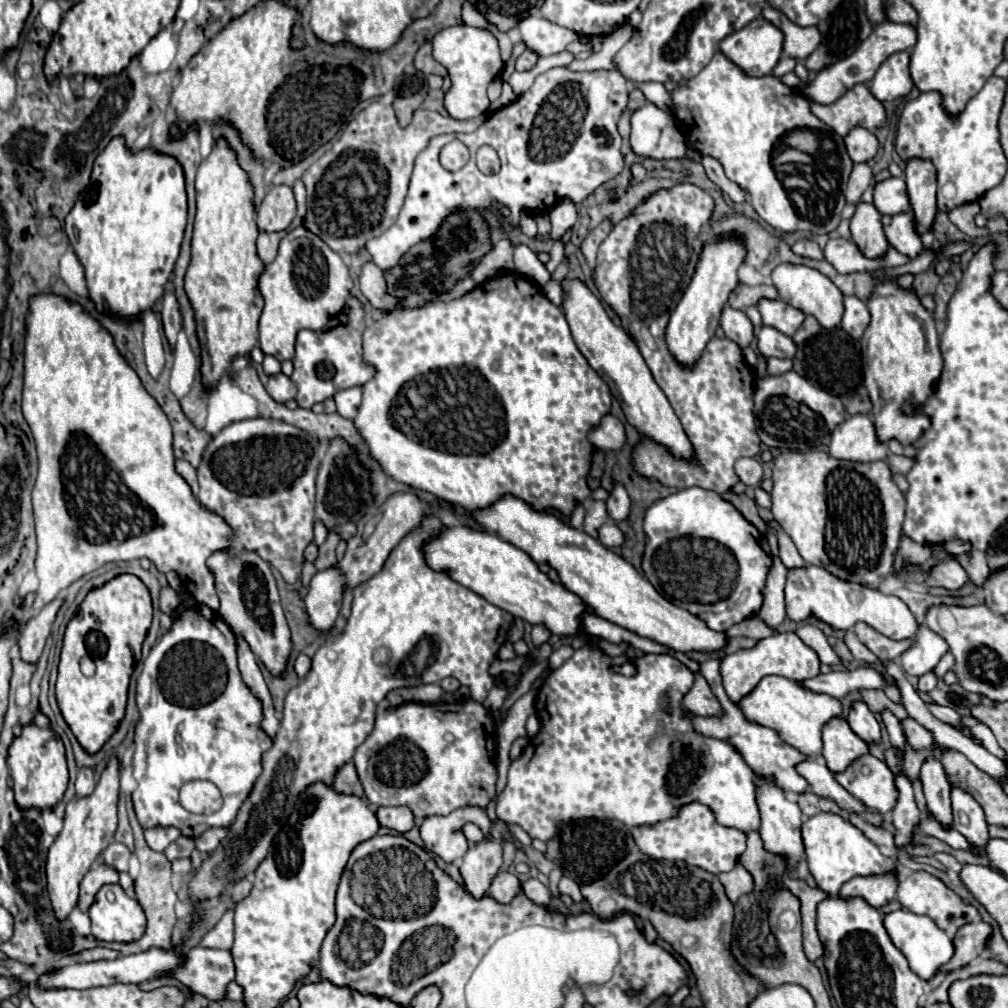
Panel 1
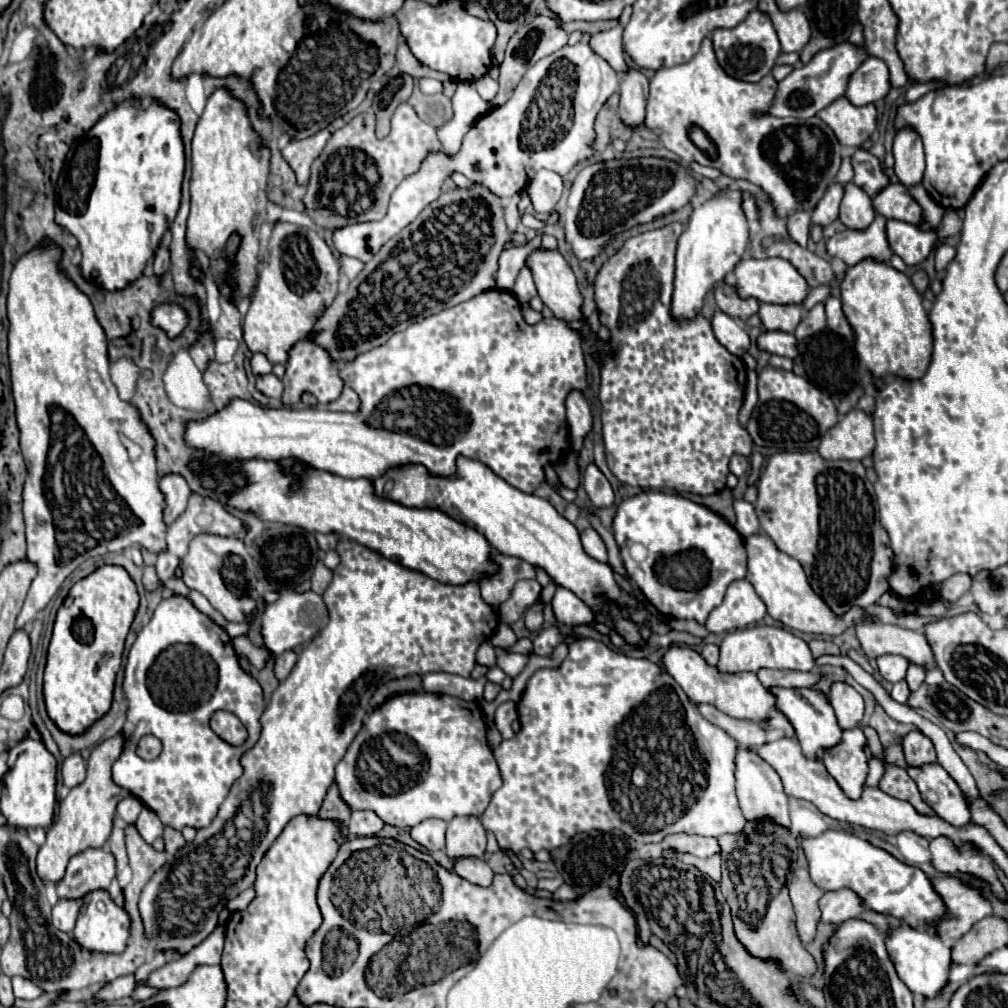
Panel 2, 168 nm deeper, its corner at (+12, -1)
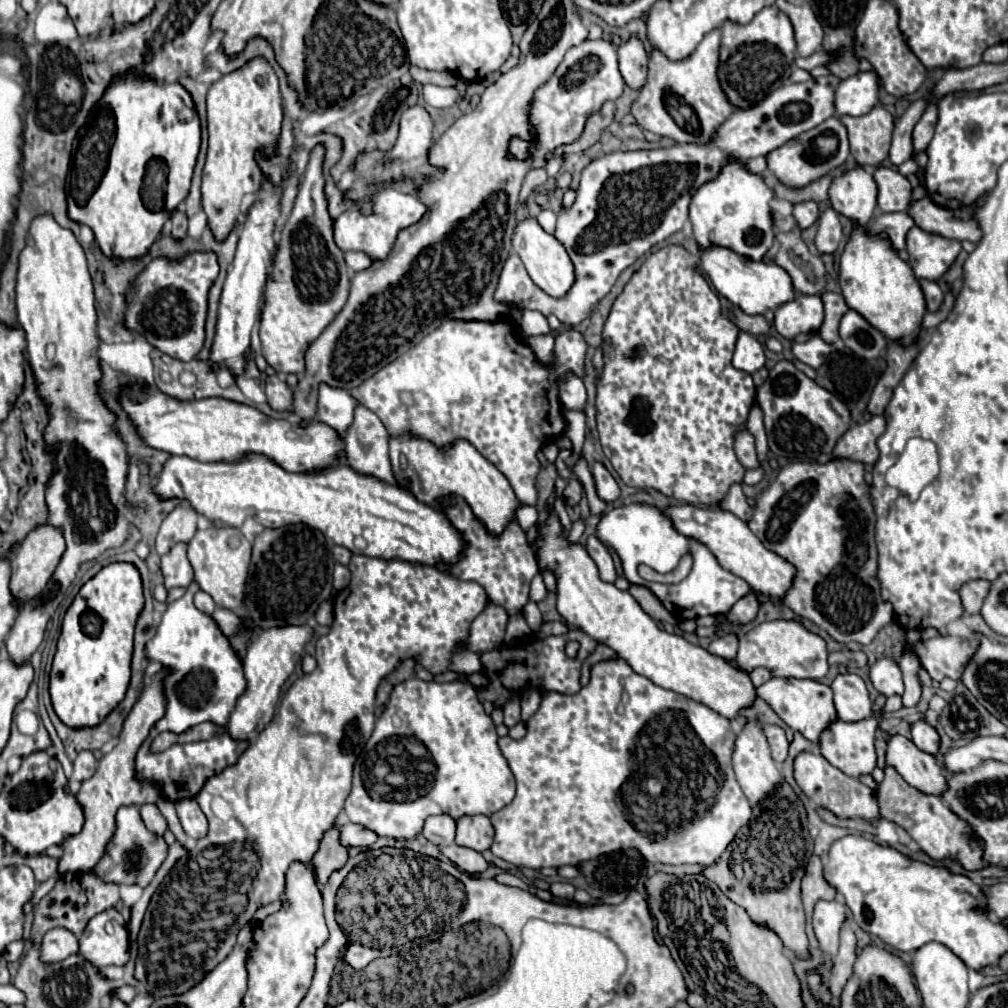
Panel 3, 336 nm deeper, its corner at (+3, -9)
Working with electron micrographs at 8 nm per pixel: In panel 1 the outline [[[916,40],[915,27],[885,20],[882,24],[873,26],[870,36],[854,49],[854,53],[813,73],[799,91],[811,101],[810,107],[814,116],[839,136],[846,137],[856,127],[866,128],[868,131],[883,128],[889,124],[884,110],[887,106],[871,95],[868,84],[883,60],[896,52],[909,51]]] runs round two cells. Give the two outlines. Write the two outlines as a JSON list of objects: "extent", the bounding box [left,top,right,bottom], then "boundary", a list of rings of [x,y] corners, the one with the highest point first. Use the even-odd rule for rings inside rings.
[{"extent":[799,20,916,104],"boundary":[[[885,20],[882,24],[873,26],[870,36],[867,36],[866,40],[862,41],[858,48],[854,49],[854,53],[813,73],[799,91],[811,103],[832,104],[838,98],[845,96],[846,92],[856,84],[869,84],[883,60],[886,60],[888,56],[892,56],[896,52],[909,51],[916,44],[916,40],[915,27]]]},{"extent":[810,84,889,137],"boundary":[[[856,84],[832,104],[811,103],[810,107],[814,116],[842,137],[856,127],[874,131],[889,124],[884,110],[886,104],[871,95],[868,84]]]}]

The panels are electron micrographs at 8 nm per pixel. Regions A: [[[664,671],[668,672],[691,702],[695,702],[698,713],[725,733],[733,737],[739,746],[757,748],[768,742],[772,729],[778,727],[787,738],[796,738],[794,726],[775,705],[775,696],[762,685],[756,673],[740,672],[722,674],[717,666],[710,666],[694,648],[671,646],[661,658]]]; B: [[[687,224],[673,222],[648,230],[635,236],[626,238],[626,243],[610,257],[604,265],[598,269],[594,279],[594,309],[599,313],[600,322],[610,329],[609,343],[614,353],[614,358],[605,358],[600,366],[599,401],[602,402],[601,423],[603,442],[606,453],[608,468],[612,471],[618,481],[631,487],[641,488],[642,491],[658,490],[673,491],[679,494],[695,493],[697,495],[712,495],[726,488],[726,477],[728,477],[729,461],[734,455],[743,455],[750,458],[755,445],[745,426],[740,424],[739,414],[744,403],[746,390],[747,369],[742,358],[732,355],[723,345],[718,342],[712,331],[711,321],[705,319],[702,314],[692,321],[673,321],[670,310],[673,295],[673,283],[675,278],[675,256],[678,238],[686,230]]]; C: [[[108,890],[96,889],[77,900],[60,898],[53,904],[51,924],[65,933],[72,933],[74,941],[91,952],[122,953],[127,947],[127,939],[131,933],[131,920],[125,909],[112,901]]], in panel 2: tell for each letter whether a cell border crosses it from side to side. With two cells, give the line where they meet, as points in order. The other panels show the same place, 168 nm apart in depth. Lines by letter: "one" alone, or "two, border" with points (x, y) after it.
A: two, border (695, 704), (709, 703), (735, 718), (746, 718), (756, 721), (768, 734)
B: one
C: two, border (84, 898), (77, 915), (72, 932)

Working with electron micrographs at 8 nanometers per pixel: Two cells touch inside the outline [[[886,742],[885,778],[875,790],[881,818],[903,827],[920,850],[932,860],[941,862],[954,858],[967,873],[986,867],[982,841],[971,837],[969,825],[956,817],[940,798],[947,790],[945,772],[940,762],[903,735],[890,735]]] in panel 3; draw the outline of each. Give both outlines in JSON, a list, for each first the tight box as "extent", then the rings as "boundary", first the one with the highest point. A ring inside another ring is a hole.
[{"extent":[885,735,947,797],"boundary":[[[890,735],[887,742],[885,763],[887,769],[899,773],[900,777],[928,796],[941,797],[947,790],[943,766],[930,753],[925,753],[903,735]]]},{"extent":[875,769,986,873],"boundary":[[[886,769],[884,774],[885,778],[875,790],[882,819],[888,819],[903,827],[911,839],[919,845],[920,850],[932,860],[941,862],[946,858],[954,858],[967,873],[986,867],[982,841],[971,837],[969,825],[956,817],[955,813],[943,804],[941,798],[928,796],[928,793],[912,788],[912,785],[906,783],[903,777],[892,769]]]}]

